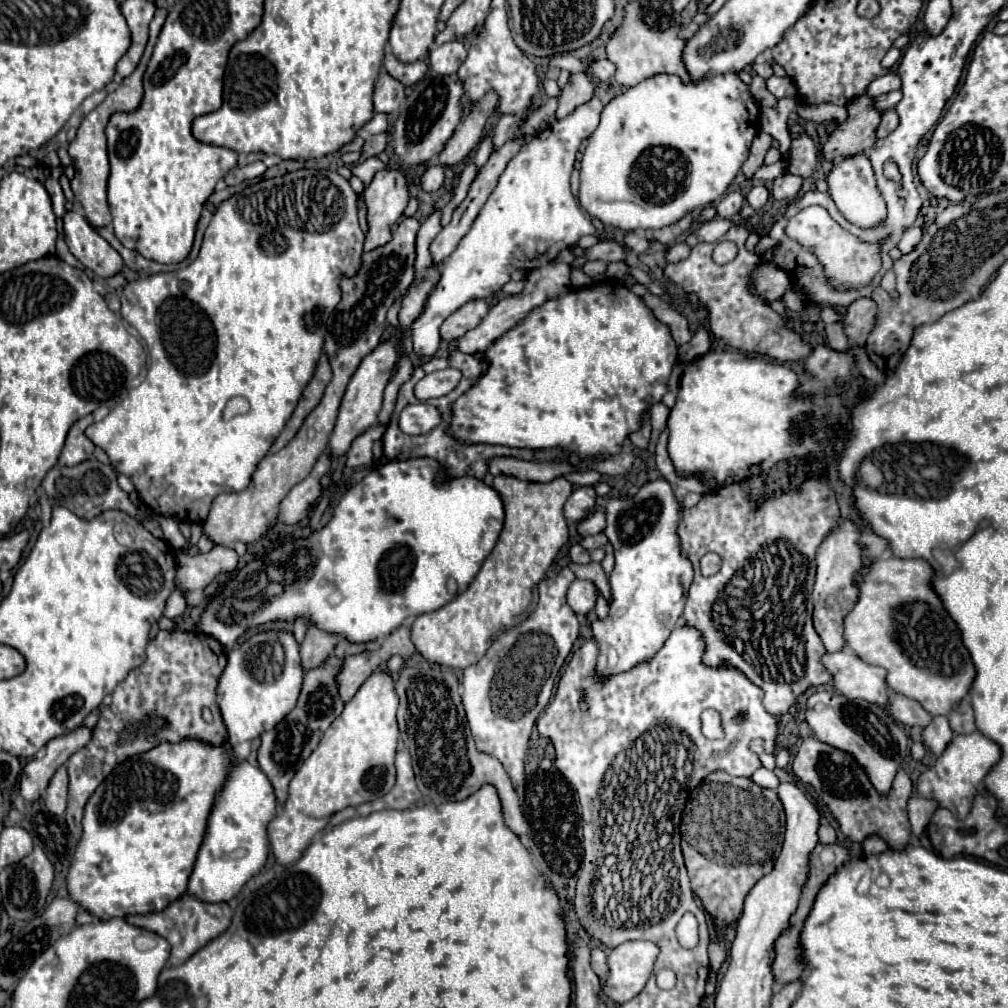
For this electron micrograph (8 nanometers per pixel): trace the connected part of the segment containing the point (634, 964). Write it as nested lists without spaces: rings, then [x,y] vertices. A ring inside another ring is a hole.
[[[628,941],[612,949],[608,955],[610,973],[604,983],[606,995],[616,1003],[626,1003],[636,997],[654,967],[660,949],[652,941]]]

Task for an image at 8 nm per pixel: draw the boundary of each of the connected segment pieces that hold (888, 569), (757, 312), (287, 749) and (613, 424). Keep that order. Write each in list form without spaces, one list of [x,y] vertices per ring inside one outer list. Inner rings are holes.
[[[878,559],[870,567],[860,571],[860,599],[846,617],[844,637],[850,649],[866,663],[884,667],[888,671],[888,685],[896,693],[902,693],[918,701],[932,715],[948,715],[976,679],[974,661],[962,643],[960,629],[956,621],[946,613],[940,595],[932,587],[936,571],[924,559]]]
[[[742,225],[730,227],[724,239],[736,243],[738,257],[726,265],[716,265],[712,261],[712,251],[716,247],[714,243],[698,243],[692,247],[688,259],[666,265],[664,275],[668,277],[670,283],[682,287],[686,293],[698,295],[696,307],[708,311],[708,329],[716,339],[722,339],[726,345],[746,353],[756,351],[780,363],[802,361],[812,353],[812,345],[802,335],[792,333],[782,321],[782,317],[770,307],[770,303],[764,303],[764,299],[752,293],[752,273],[760,265],[760,257],[756,253],[746,251],[744,247],[746,237],[748,237],[746,227]],[[766,329],[772,329],[772,331],[766,331]]]
[[[330,655],[328,659],[324,659],[324,663],[320,663],[320,667],[314,667],[312,671],[308,671],[304,675],[304,683],[302,683],[302,691],[296,707],[274,727],[274,731],[264,731],[262,735],[262,745],[258,749],[258,763],[260,763],[260,769],[268,775],[280,805],[288,795],[288,783],[294,777],[296,769],[302,765],[304,759],[310,757],[310,753],[318,745],[324,731],[344,709],[344,701],[340,699],[340,693],[338,693],[338,675],[342,665],[344,665],[344,659]]]
[[[606,281],[596,287],[584,287],[584,289],[570,289],[566,295],[546,301],[542,307],[534,309],[520,325],[510,329],[504,337],[500,337],[494,345],[486,351],[488,359],[488,371],[478,379],[478,383],[464,393],[452,407],[454,419],[450,433],[462,441],[468,443],[492,443],[492,445],[508,445],[508,447],[528,447],[528,449],[550,449],[560,447],[564,453],[570,455],[572,461],[576,459],[588,459],[588,457],[604,457],[614,455],[620,451],[622,441],[640,427],[640,415],[650,409],[654,403],[658,403],[666,393],[666,379],[672,373],[672,367],[678,359],[676,355],[676,343],[668,331],[666,325],[662,325],[654,313],[644,305],[640,297],[636,297],[628,287],[620,285],[618,281]]]

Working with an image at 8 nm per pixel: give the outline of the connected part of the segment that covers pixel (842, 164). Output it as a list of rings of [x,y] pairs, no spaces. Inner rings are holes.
[[[864,153],[834,163],[834,169],[828,173],[826,183],[830,187],[830,197],[834,199],[836,207],[850,223],[862,229],[872,229],[878,223],[886,221],[886,203],[884,199],[880,199],[880,191],[876,191],[876,177]]]

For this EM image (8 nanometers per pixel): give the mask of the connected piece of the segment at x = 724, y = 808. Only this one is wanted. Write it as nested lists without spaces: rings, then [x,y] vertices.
[[[716,771],[708,775],[690,795],[690,801],[684,807],[680,835],[682,835],[682,853],[688,869],[688,877],[692,883],[692,891],[700,897],[704,909],[714,919],[718,929],[728,929],[736,923],[742,913],[742,903],[748,891],[768,875],[782,851],[784,841],[784,807],[774,789],[758,787],[750,779],[730,777],[724,771]]]

